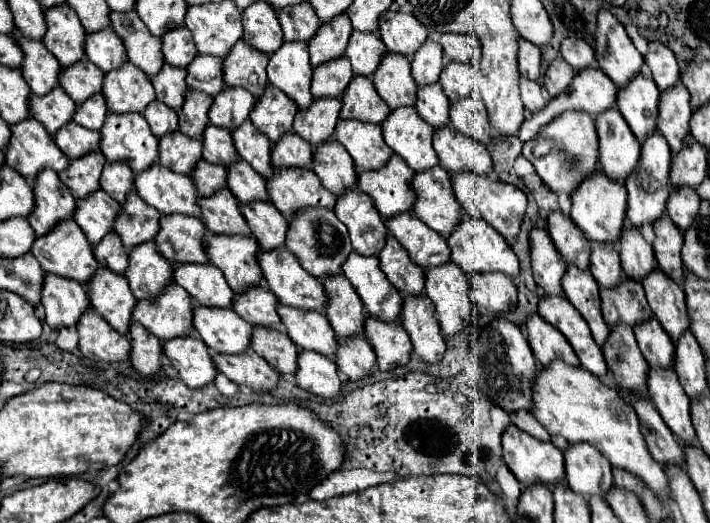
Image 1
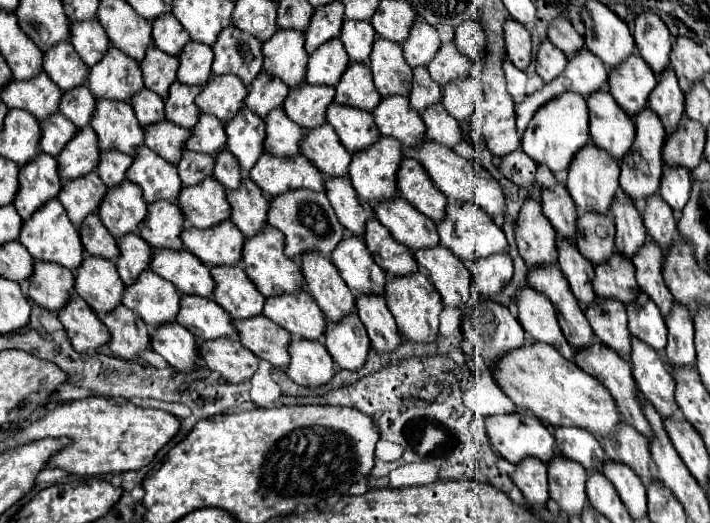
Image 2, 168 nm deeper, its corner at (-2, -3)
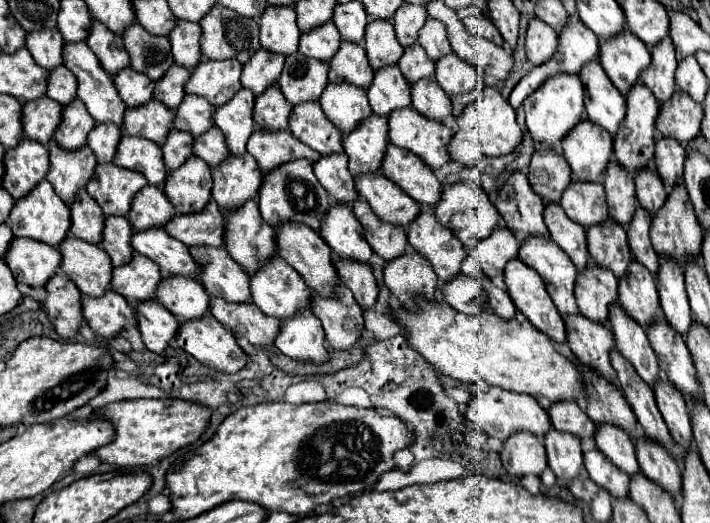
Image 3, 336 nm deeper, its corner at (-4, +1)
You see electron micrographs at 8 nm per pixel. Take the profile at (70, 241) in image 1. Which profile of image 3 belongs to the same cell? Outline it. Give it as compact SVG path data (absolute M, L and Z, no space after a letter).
M44 180L36 186L36 190L32 190L26 198L22 198L14 204L12 214L10 214L10 226L12 226L12 232L16 238L32 238L32 240L58 248L68 236L68 226L72 226L68 210L70 208L52 190L52 184L48 180Z

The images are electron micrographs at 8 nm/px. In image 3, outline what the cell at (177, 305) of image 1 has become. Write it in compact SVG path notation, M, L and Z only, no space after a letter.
M132 254L126 266L112 272L112 290L132 302L146 302L156 298L162 274L154 262L148 262L142 254Z

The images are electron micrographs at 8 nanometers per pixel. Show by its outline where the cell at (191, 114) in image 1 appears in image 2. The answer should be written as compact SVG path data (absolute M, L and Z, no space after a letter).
M174 82L170 86L168 96L164 98L164 112L166 120L184 126L184 128L194 128L194 122L198 122L198 108L194 106L194 98L200 94L200 86L188 86L182 82Z

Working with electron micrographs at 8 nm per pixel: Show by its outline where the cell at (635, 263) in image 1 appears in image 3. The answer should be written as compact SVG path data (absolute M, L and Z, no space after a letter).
M610 162L604 174L604 188L608 196L610 218L620 224L632 222L634 212L638 208L632 174L622 170L622 166L618 166L616 162Z

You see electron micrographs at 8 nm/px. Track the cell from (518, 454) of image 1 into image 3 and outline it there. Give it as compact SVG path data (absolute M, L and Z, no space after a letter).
M490 388L488 392L476 394L476 398L468 404L468 418L486 434L498 440L506 440L516 432L532 432L538 438L544 438L548 430L552 428L548 412L540 408L540 404L534 398L528 398L526 394L516 392L504 392L500 388Z

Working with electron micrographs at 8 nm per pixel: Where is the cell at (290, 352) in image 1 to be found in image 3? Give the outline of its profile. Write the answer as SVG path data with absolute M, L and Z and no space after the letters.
M212 298L210 312L236 336L248 338L254 346L272 346L274 338L280 334L280 320L264 316L252 302L228 304L220 298Z

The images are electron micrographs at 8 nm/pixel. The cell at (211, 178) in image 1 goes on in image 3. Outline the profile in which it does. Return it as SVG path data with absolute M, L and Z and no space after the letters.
M176 128L170 130L162 150L164 150L164 162L166 162L166 168L168 170L176 170L180 168L186 158L192 156L192 134L188 132L180 132Z

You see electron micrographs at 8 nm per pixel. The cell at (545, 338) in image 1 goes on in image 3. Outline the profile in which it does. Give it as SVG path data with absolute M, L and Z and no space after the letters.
M512 260L504 270L504 278L512 302L532 322L532 326L536 326L556 344L566 342L564 320L558 314L554 302L548 298L540 276L520 260Z

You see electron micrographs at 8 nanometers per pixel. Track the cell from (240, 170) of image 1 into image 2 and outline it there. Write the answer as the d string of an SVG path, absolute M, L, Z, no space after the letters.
M220 150L214 158L214 172L212 176L228 190L234 190L240 186L242 180L242 172L238 170L238 160L234 158L234 154L230 150Z

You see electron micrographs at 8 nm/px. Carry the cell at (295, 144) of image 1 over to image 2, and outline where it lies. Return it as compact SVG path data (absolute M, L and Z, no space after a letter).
M282 108L272 110L266 118L266 140L264 140L264 150L274 154L274 156L294 156L298 154L298 142L304 136L304 130L286 118Z

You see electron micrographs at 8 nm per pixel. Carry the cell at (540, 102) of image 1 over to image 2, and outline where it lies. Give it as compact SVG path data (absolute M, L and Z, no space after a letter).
M504 60L502 62L502 70L504 70L504 76L506 76L506 88L508 88L508 94L520 102L526 94L526 74L522 70L518 70L510 60Z

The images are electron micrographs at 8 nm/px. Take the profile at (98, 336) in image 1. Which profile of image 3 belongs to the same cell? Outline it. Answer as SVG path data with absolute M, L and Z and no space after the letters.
M58 272L52 282L46 284L46 292L48 298L44 302L44 308L56 332L62 338L76 336L82 324L86 324L86 318L82 316L82 294L76 284L70 282L66 274Z

